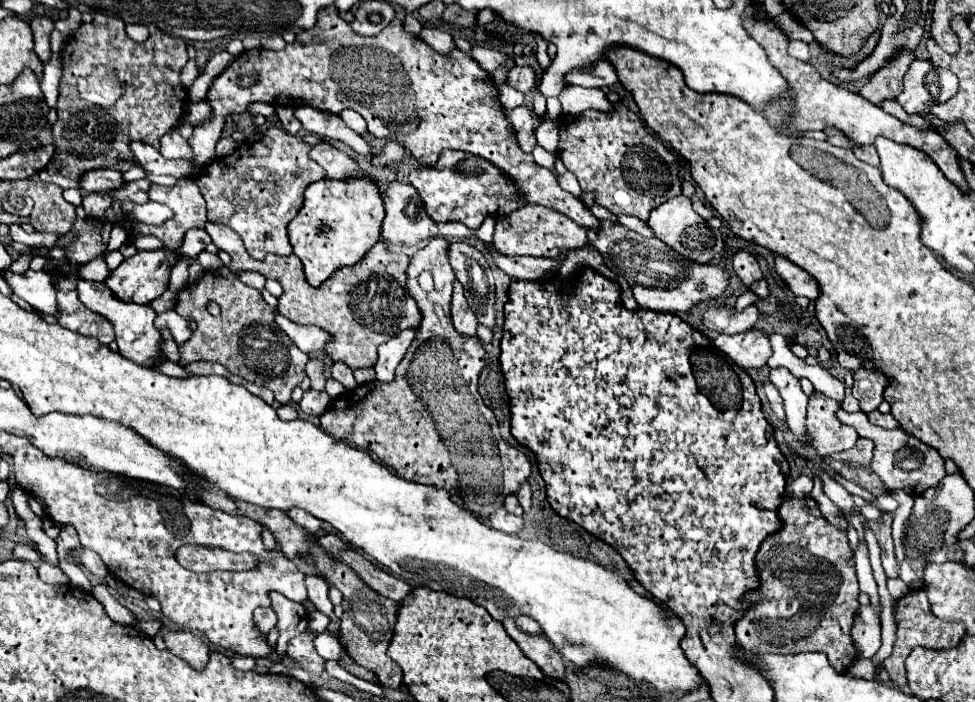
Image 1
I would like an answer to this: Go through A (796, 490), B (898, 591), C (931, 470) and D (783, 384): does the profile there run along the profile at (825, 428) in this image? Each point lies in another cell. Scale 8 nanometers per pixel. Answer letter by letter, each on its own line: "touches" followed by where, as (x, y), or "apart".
A: apart
B: apart
C: touches (845, 424)
D: touches (805, 421)

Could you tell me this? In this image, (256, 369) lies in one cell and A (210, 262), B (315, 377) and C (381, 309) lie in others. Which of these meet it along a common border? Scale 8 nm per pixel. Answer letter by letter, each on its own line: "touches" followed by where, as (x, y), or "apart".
A: touches (214, 269)
B: touches (306, 365)
C: touches (231, 270)

